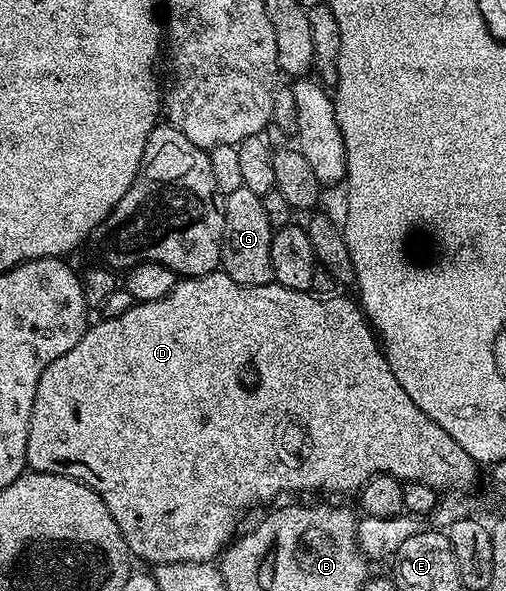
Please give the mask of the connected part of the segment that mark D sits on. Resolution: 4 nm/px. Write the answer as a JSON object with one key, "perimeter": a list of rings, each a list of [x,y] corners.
{"perimeter":[[[218,269],[211,272],[210,275],[194,275],[182,278],[171,289],[171,293],[167,293],[167,297],[159,297],[159,301],[134,302],[133,307],[127,309],[127,313],[110,319],[102,318],[101,323],[95,324],[94,327],[92,324],[83,333],[83,337],[79,337],[79,342],[76,343],[75,349],[67,349],[67,353],[63,357],[51,361],[51,365],[47,365],[47,369],[43,369],[43,377],[39,377],[35,401],[33,402],[33,412],[29,422],[29,436],[27,437],[27,457],[25,461],[28,470],[42,471],[52,475],[70,475],[73,479],[80,479],[82,483],[87,484],[95,493],[99,493],[99,497],[103,497],[107,509],[111,509],[111,517],[115,517],[115,525],[119,525],[119,529],[127,541],[130,556],[137,558],[138,555],[143,562],[149,563],[145,565],[207,563],[216,560],[238,534],[239,526],[237,527],[237,522],[244,517],[245,510],[248,507],[253,507],[256,503],[270,502],[269,504],[272,504],[277,501],[272,501],[272,499],[277,499],[280,495],[293,495],[296,491],[326,491],[329,494],[326,496],[341,497],[337,495],[349,495],[352,491],[353,494],[360,492],[361,488],[365,486],[365,482],[373,475],[390,475],[405,483],[431,485],[439,493],[445,490],[461,491],[465,489],[463,487],[471,486],[477,471],[479,471],[479,464],[467,453],[467,449],[463,449],[463,445],[459,445],[459,441],[455,441],[455,437],[451,437],[451,433],[446,433],[444,429],[439,429],[439,425],[435,425],[435,421],[431,421],[431,417],[427,417],[427,413],[423,413],[423,409],[417,404],[416,399],[411,398],[409,391],[403,389],[403,385],[399,385],[399,381],[395,381],[395,373],[391,373],[391,365],[387,365],[382,344],[379,342],[373,328],[369,326],[369,320],[365,318],[365,313],[360,306],[352,298],[350,298],[351,300],[337,298],[322,297],[309,291],[287,289],[276,281],[267,285],[259,285],[258,287],[244,287],[235,281],[231,281],[229,275]]]}

